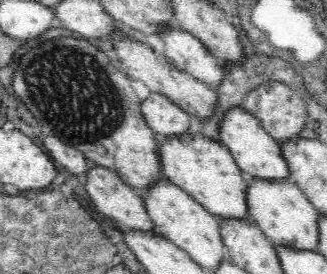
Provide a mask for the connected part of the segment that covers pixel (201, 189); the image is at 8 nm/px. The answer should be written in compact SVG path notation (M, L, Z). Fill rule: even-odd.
M183 134L178 138L163 138L159 146L162 176L184 190L220 220L251 220L247 204L248 179L230 151L221 142Z

